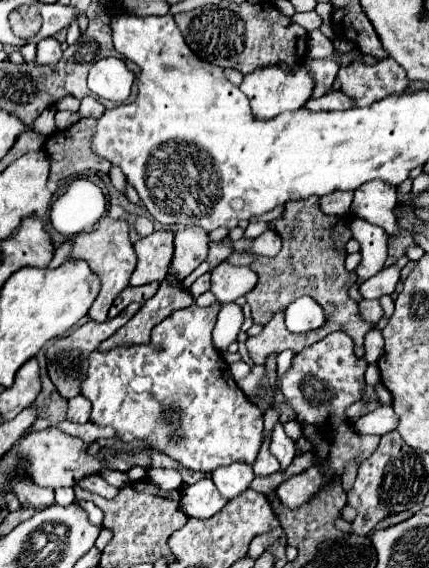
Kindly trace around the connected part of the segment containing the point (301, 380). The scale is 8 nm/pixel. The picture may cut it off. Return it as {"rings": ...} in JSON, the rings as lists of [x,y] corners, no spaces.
{"rings":[[[333,332],[317,344],[297,352],[291,368],[281,376],[281,392],[297,412],[297,420],[305,430],[305,436],[311,438],[313,446],[317,446],[319,436],[317,458],[321,464],[321,468],[309,468],[289,478],[277,488],[277,496],[283,506],[303,506],[323,488],[325,482],[341,478],[349,460],[363,462],[377,450],[379,436],[363,436],[353,432],[351,424],[343,414],[349,404],[361,400],[361,390],[365,386],[365,368],[367,362],[353,354],[353,340],[345,332]]]}

